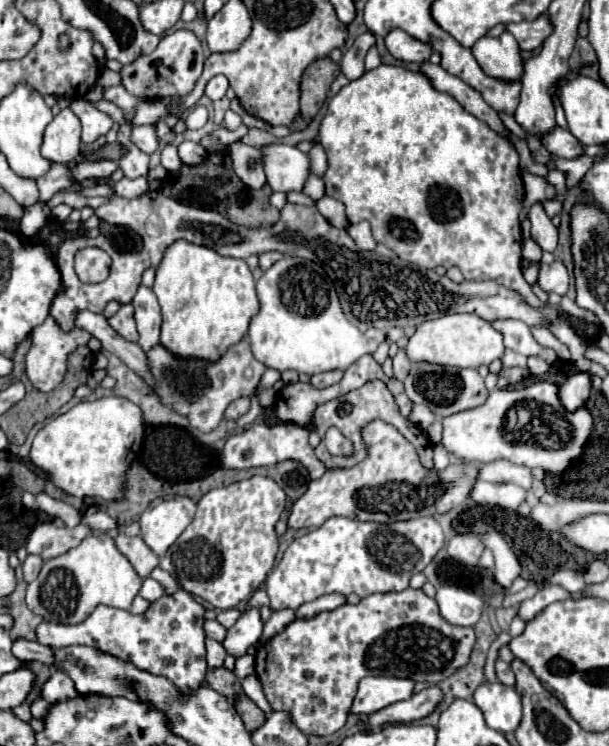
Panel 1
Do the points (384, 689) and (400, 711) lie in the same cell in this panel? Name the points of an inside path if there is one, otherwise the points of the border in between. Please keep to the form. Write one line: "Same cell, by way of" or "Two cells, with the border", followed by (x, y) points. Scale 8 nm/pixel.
Two cells, with the border (361, 717), (373, 714), (373, 712), (389, 706), (389, 704), (408, 700), (414, 693)

